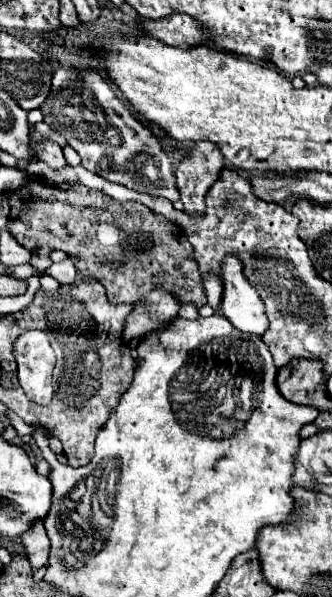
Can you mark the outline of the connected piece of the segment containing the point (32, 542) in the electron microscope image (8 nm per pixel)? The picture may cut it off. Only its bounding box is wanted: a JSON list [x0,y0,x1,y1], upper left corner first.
[21,522,49,572]

